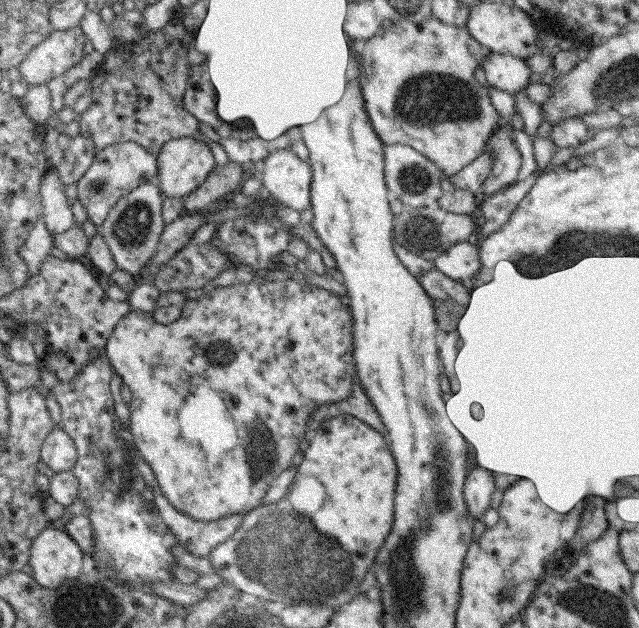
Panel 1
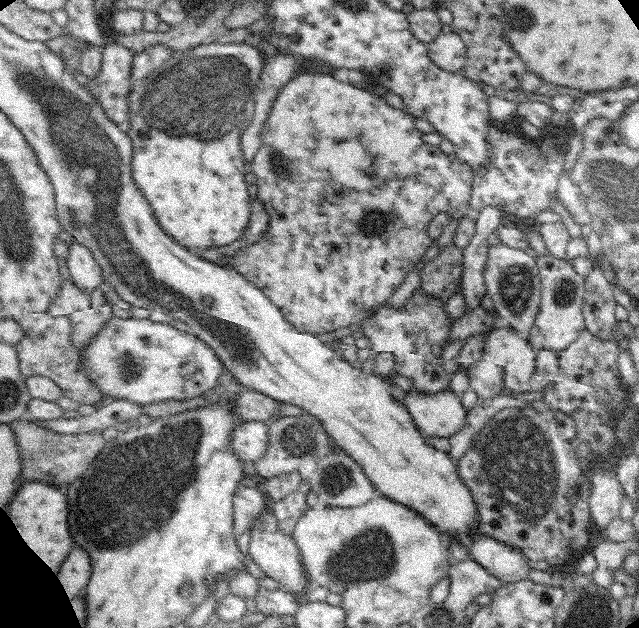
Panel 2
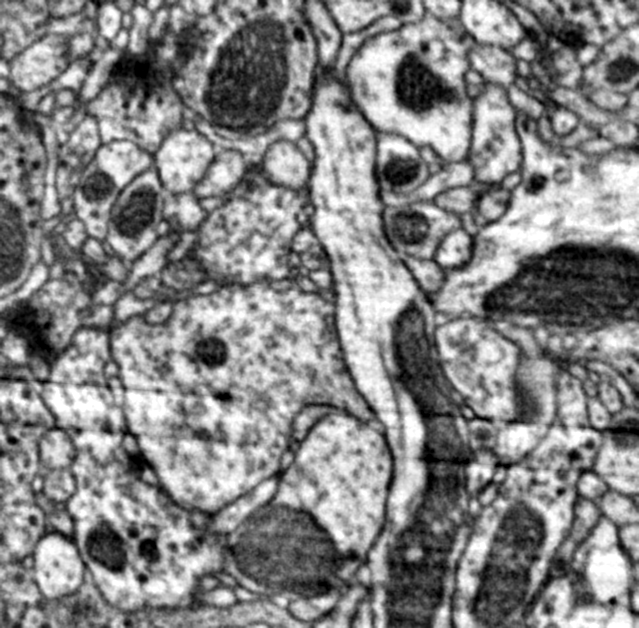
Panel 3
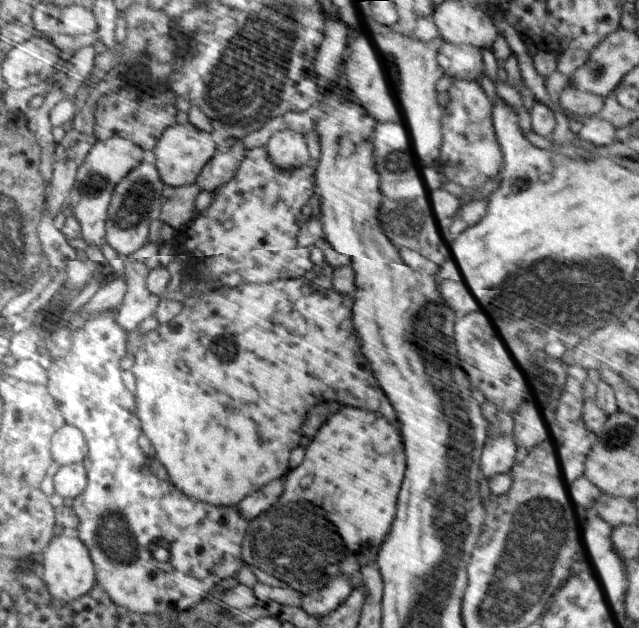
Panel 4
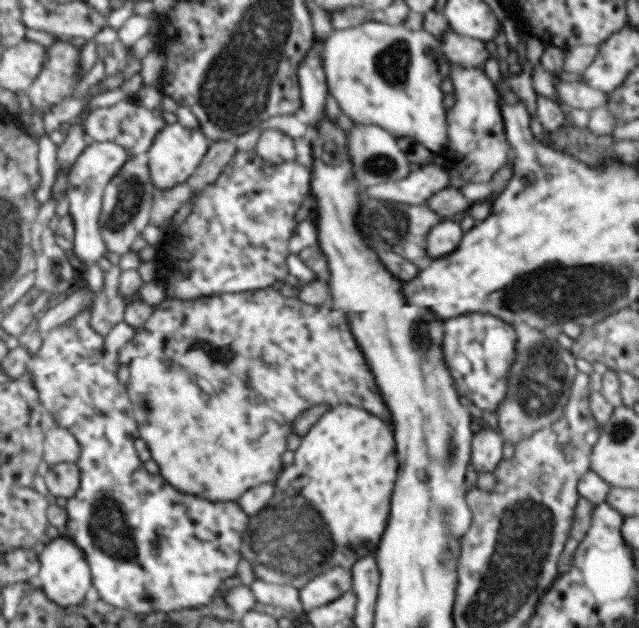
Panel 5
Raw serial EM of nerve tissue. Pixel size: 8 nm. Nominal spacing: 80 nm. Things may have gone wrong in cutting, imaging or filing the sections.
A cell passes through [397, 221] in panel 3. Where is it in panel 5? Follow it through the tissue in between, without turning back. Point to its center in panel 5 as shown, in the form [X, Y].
[402, 229]

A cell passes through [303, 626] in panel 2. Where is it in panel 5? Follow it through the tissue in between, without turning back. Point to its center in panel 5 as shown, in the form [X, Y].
[471, 54]

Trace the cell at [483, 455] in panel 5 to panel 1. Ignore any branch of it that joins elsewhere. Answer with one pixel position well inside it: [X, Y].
[479, 490]

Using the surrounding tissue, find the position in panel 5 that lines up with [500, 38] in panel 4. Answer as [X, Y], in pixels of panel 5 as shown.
[512, 35]

